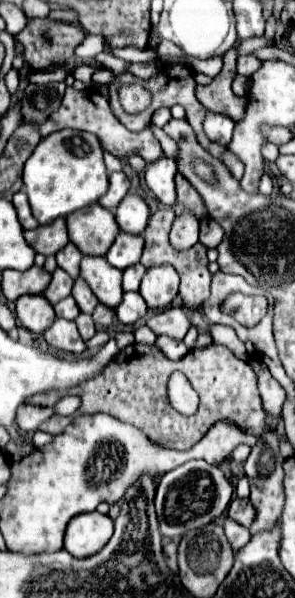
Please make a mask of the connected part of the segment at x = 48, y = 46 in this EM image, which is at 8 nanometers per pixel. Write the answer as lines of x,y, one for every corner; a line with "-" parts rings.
30,19
28,27
16,35
24,45
26,63
44,71
52,65
66,63
74,57
74,49
84,41
84,31
78,25
52,21
52,19

